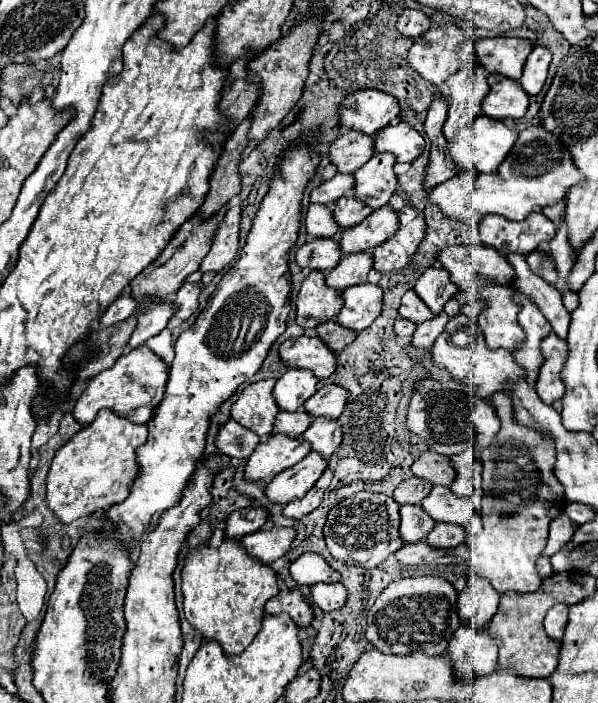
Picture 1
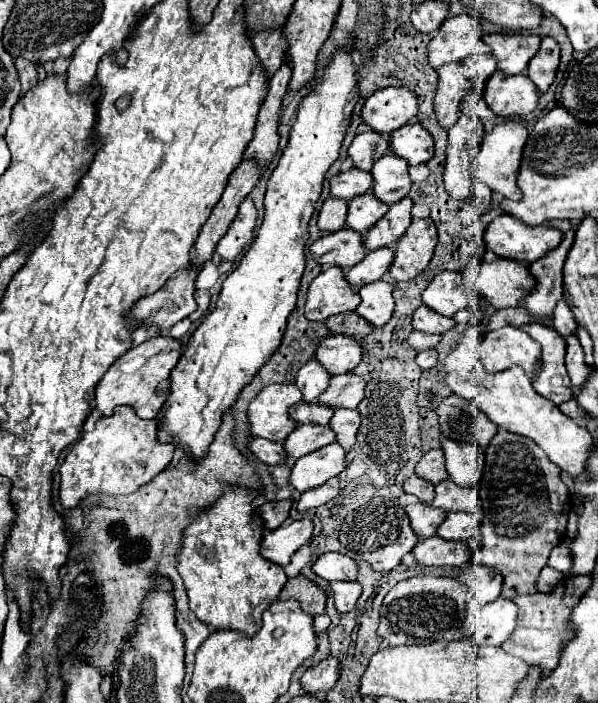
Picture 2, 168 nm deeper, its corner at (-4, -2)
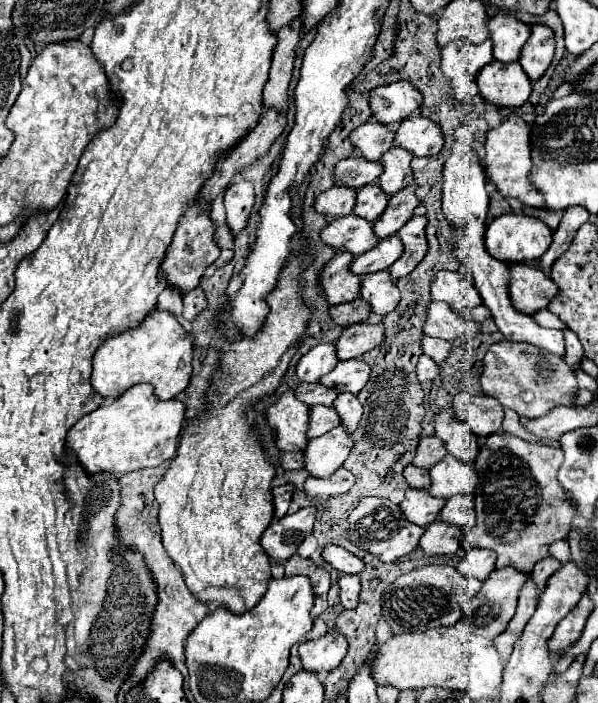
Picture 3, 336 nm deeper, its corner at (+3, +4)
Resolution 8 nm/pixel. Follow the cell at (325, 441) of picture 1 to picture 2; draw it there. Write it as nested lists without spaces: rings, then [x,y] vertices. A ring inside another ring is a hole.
[[[338,407],[330,421],[332,431],[336,431],[336,441],[346,451],[350,451],[356,443],[356,433],[358,433],[360,421],[362,421],[362,417],[360,417],[358,409],[344,409],[344,407]]]

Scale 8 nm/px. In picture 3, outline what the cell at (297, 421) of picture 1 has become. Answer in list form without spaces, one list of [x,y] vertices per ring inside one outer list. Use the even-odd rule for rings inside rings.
[[[301,383],[295,389],[295,397],[299,401],[303,401],[305,405],[309,405],[309,407],[315,407],[315,405],[331,407],[337,393],[335,393],[335,389],[327,389],[321,383]]]

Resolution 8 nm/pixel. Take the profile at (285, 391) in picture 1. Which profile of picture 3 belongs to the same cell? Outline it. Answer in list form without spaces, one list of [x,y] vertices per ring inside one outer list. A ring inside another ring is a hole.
[[[319,343],[309,353],[305,353],[297,363],[297,377],[303,383],[317,383],[325,373],[337,365],[335,345]]]

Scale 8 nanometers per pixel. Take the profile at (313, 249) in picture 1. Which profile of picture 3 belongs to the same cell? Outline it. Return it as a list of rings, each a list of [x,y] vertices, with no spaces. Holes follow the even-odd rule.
[[[347,215],[337,217],[321,231],[321,241],[335,251],[349,251],[353,257],[369,251],[377,245],[377,237],[373,233],[373,223]]]

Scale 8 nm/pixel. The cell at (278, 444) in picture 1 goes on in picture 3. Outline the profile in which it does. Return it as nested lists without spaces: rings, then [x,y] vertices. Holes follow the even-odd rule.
[[[311,407],[311,417],[309,417],[309,429],[307,429],[307,439],[313,437],[321,437],[327,431],[331,431],[333,427],[337,427],[341,423],[337,411],[333,407]]]

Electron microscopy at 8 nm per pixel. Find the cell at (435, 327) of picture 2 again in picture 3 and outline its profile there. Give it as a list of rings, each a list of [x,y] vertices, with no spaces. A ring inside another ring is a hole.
[[[433,301],[429,305],[427,317],[425,317],[425,323],[423,323],[423,333],[425,335],[453,341],[455,337],[459,337],[467,331],[477,333],[479,325],[465,319],[465,317],[461,317],[459,313],[449,309],[449,305],[445,305],[445,303],[435,303]]]

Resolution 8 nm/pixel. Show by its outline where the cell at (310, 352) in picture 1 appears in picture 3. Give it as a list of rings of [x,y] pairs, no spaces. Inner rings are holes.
[[[367,323],[349,325],[343,329],[339,339],[335,341],[337,357],[341,361],[361,357],[363,353],[377,347],[381,341],[383,341],[383,325],[381,323],[377,323],[377,325],[367,325]]]

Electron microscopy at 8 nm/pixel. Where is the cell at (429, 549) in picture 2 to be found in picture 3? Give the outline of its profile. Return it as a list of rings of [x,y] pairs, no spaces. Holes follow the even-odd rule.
[[[443,521],[431,523],[419,541],[419,547],[427,555],[451,555],[457,553],[459,545],[461,529],[455,529],[455,525],[445,525]]]

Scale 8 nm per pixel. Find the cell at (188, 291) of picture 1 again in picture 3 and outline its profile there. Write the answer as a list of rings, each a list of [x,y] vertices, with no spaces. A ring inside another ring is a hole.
[[[201,287],[191,289],[191,291],[183,297],[183,307],[185,307],[183,315],[185,315],[185,319],[187,319],[187,321],[193,321],[195,315],[197,315],[201,309],[205,309],[205,305],[207,305],[207,299],[205,299],[203,289],[201,289]]]

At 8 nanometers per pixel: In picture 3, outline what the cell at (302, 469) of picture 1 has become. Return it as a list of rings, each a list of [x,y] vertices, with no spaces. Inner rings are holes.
[[[339,425],[329,433],[325,433],[323,437],[311,439],[307,443],[307,451],[303,451],[303,461],[305,461],[303,469],[309,471],[311,477],[325,479],[345,463],[351,447],[353,447],[351,437]]]

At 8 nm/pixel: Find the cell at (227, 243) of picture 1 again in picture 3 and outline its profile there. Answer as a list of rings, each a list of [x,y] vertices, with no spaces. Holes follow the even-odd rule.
[[[239,181],[233,183],[225,193],[225,213],[227,213],[227,225],[237,235],[247,227],[247,219],[253,209],[253,183],[251,181]]]

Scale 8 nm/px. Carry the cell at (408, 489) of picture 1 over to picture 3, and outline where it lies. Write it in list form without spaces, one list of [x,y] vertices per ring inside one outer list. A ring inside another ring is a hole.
[[[407,465],[403,471],[403,477],[407,479],[411,489],[429,489],[431,479],[429,479],[429,469],[421,469],[415,465]]]

